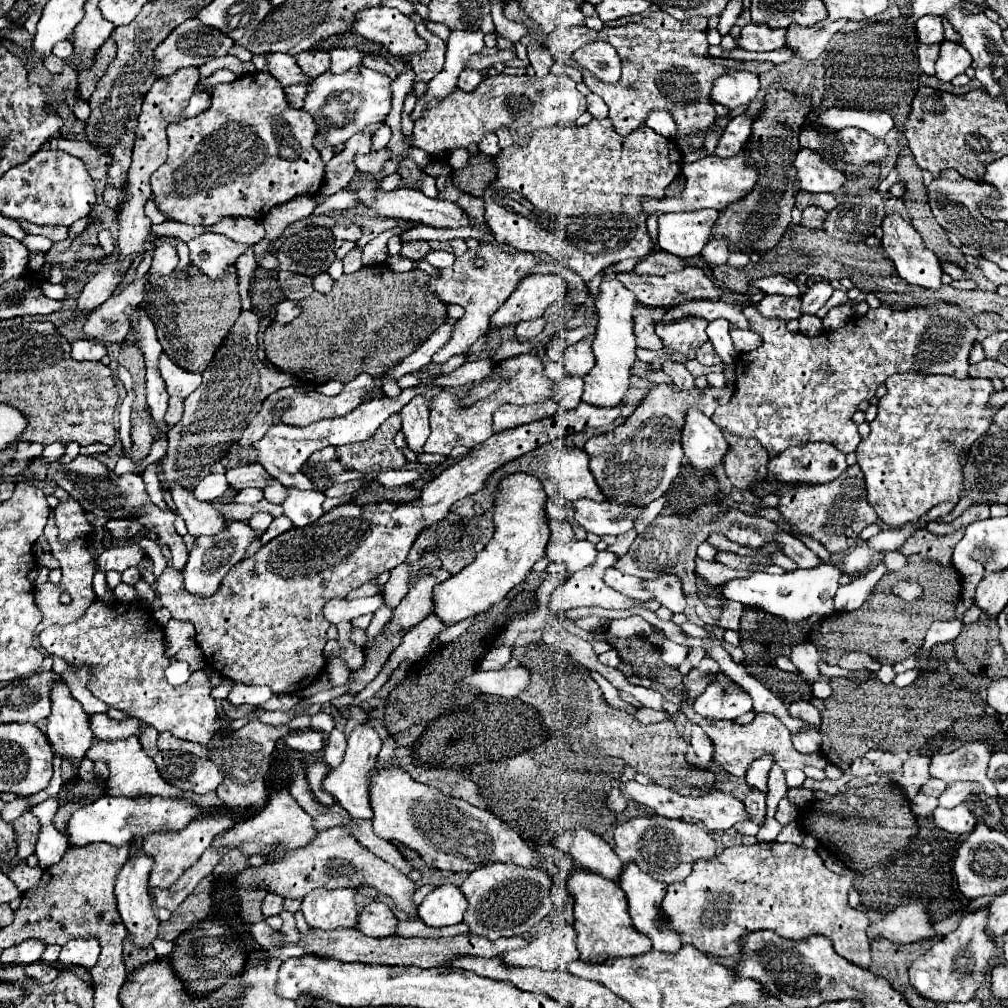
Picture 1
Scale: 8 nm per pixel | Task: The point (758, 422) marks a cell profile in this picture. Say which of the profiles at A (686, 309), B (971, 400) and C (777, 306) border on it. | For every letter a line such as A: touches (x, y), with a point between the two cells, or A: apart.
A: touches (745, 318)
B: touches (926, 374)
C: touches (768, 316)

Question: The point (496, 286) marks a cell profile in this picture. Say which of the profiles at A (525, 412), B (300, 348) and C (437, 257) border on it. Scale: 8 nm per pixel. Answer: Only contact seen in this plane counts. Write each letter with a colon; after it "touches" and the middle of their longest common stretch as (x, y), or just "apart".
A: apart
B: touches (435, 292)
C: touches (449, 266)

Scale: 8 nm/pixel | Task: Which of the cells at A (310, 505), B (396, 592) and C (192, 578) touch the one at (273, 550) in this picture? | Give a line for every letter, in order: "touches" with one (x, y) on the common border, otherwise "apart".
A: touches (310, 522)
B: touches (397, 565)
C: touches (217, 589)

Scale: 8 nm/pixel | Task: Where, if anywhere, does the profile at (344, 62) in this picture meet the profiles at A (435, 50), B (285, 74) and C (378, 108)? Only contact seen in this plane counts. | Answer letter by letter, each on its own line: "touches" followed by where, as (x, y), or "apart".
A: apart
B: apart
C: touches (344, 72)

